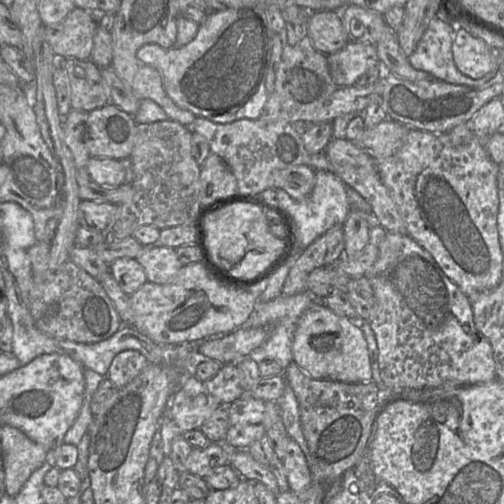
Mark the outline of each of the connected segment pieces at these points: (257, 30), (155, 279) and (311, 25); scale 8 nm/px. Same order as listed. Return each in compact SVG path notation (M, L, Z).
M276 5L212 11L200 25L195 38L183 47L164 49L157 44L143 45L137 58L155 68L163 79L169 98L181 109L214 123L231 123L243 119L259 119L274 90L278 68L286 42L286 21Z
M161 245L145 247L136 260L143 267L147 281L160 285L170 282L183 267L175 249Z
M315 11L307 24L307 36L315 49L326 56L349 43L342 21L335 11Z

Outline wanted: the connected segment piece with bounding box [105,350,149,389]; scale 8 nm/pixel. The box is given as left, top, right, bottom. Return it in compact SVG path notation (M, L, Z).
M125 350L113 359L105 378L120 389L132 382L148 365L147 359L138 351Z

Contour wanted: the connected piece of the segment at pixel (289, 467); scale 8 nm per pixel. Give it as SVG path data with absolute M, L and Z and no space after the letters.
M291 438L286 445L282 462L291 491L294 493L302 492L309 484L313 483L306 456L299 445Z

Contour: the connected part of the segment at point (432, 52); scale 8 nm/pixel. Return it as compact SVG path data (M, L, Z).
M445 15L435 17L429 23L413 53L408 57L413 68L428 73L433 79L449 84L480 87L493 76L493 71L479 79L462 74L455 65L452 44L456 32L455 23Z

